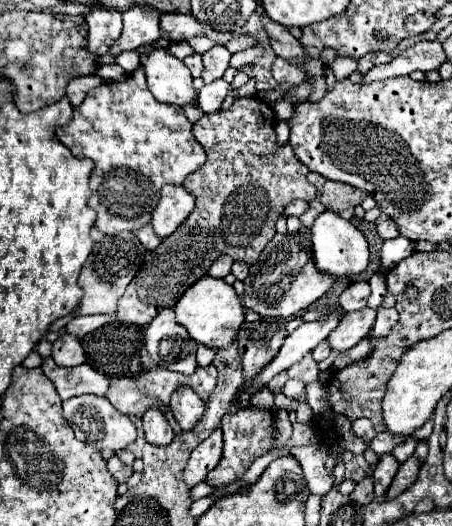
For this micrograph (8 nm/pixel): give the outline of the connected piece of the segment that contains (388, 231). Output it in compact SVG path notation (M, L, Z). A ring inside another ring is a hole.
M385 220L385 222L379 222L377 224L377 230L379 230L379 234L387 240L387 238L393 238L393 236L397 236L399 234L399 230L395 228L395 222L393 220Z

